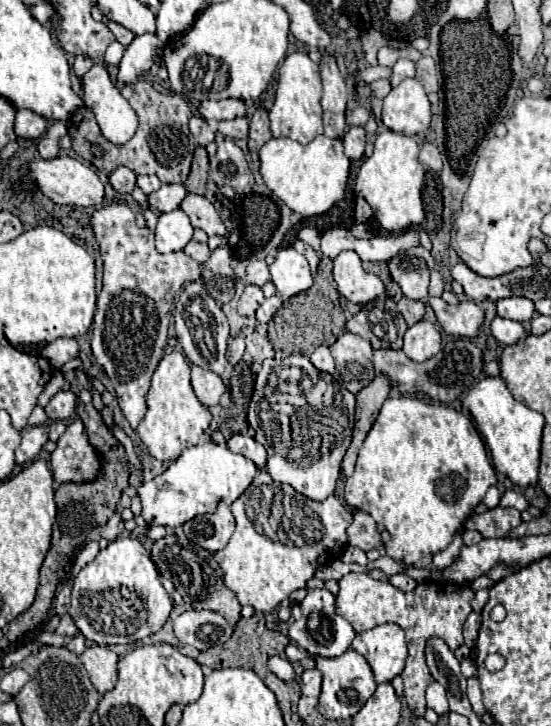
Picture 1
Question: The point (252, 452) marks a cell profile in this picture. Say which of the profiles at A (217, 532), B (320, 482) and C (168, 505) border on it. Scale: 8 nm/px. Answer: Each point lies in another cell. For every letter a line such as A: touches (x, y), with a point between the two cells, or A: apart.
A: apart
B: touches (265, 451)
C: touches (241, 455)

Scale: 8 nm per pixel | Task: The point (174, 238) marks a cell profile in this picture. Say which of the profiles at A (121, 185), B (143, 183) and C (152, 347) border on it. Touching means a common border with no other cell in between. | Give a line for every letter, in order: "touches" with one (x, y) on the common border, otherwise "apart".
A: apart
B: apart
C: touches (160, 251)

